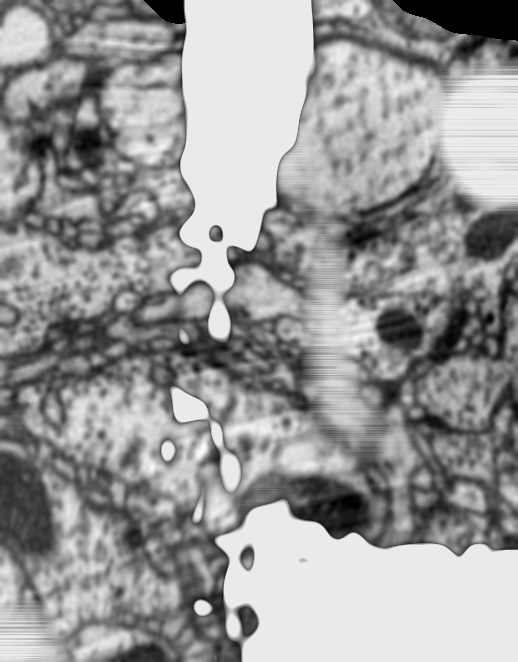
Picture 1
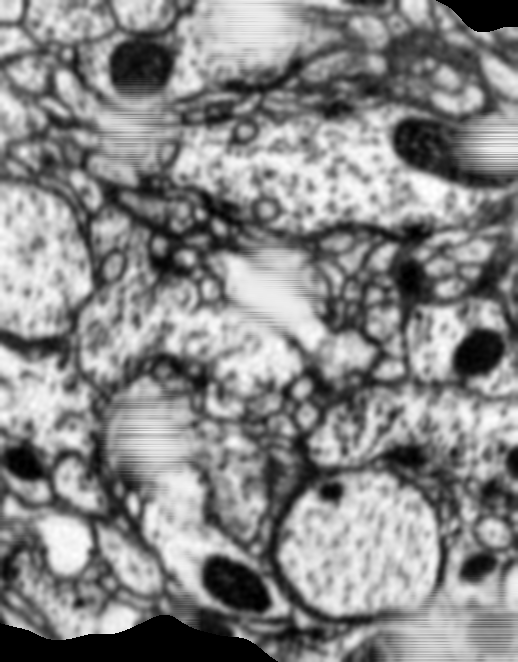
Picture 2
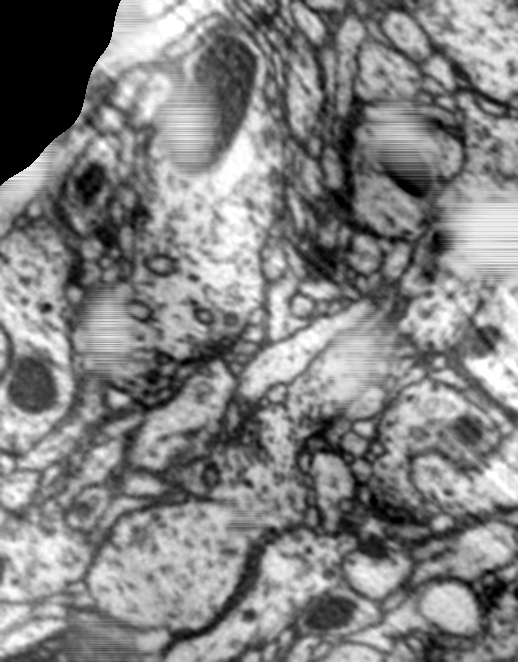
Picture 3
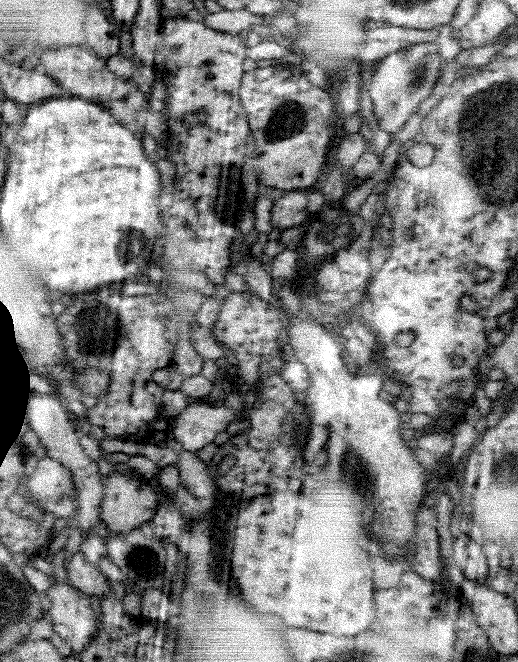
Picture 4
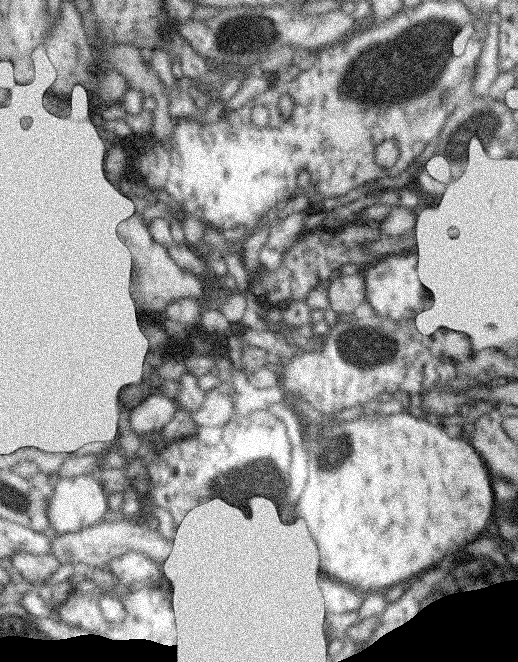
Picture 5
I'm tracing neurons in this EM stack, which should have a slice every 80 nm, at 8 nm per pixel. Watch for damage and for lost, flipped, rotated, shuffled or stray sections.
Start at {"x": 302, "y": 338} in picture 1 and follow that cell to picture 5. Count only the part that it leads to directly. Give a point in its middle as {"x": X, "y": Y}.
{"x": 345, "y": 292}

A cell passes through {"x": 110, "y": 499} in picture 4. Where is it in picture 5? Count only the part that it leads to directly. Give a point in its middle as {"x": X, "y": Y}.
{"x": 79, "y": 502}

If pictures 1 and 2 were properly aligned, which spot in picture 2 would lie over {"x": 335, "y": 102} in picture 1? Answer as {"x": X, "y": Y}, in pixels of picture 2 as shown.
{"x": 346, "y": 558}

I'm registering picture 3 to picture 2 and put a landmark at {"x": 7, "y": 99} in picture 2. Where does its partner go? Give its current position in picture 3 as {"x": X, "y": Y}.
{"x": 23, "y": 526}

